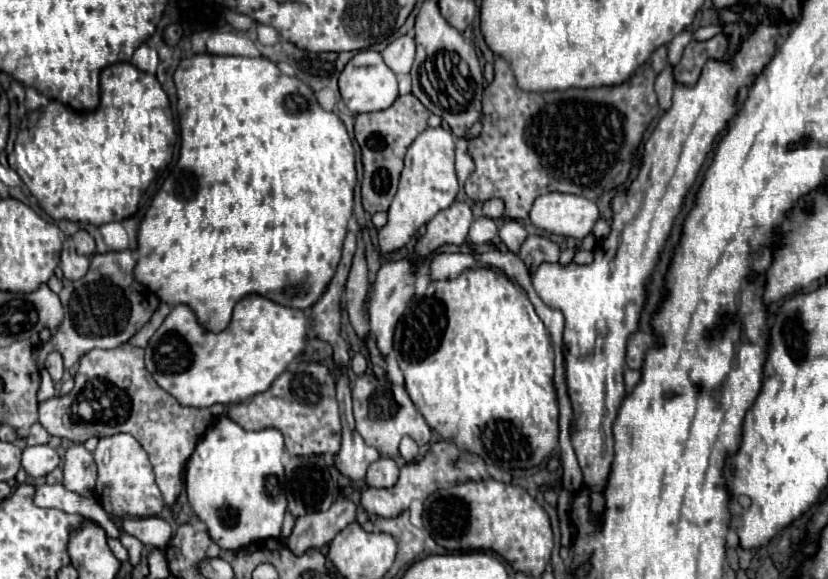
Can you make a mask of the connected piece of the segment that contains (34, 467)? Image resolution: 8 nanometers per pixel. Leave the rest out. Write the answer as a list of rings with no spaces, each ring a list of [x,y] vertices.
[[[48,444],[24,448],[22,466],[32,478],[42,478],[42,476],[50,474],[58,464],[60,464],[60,456]]]

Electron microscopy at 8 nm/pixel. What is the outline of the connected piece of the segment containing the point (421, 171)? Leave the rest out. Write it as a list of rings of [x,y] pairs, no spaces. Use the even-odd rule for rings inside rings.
[[[426,128],[408,148],[404,170],[400,176],[398,192],[390,204],[388,210],[388,224],[380,228],[378,232],[378,244],[382,254],[396,252],[404,248],[410,238],[418,232],[420,226],[424,226],[428,220],[432,220],[440,210],[448,208],[458,194],[458,180],[454,170],[454,152],[456,142],[448,128]]]

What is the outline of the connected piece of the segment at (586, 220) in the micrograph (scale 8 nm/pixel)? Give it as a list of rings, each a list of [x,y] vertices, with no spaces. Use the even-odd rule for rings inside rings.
[[[560,192],[538,196],[530,210],[530,220],[538,230],[578,240],[592,232],[598,218],[598,206],[592,200]]]

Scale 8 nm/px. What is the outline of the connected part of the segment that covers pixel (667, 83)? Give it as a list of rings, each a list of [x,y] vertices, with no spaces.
[[[668,64],[660,76],[656,78],[656,94],[658,94],[658,104],[662,110],[668,110],[670,104],[672,104],[672,90],[674,90],[674,72],[672,72],[672,66]]]

